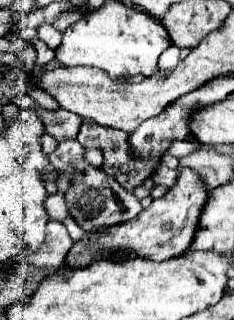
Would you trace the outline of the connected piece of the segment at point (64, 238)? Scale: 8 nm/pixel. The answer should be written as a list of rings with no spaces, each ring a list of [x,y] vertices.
[[[49,222],[47,224],[47,234],[43,244],[39,246],[37,252],[33,252],[31,256],[23,256],[25,262],[31,262],[31,266],[35,268],[45,268],[49,270],[57,270],[63,262],[67,252],[71,250],[73,240],[67,234],[67,228],[61,226],[61,222]]]

